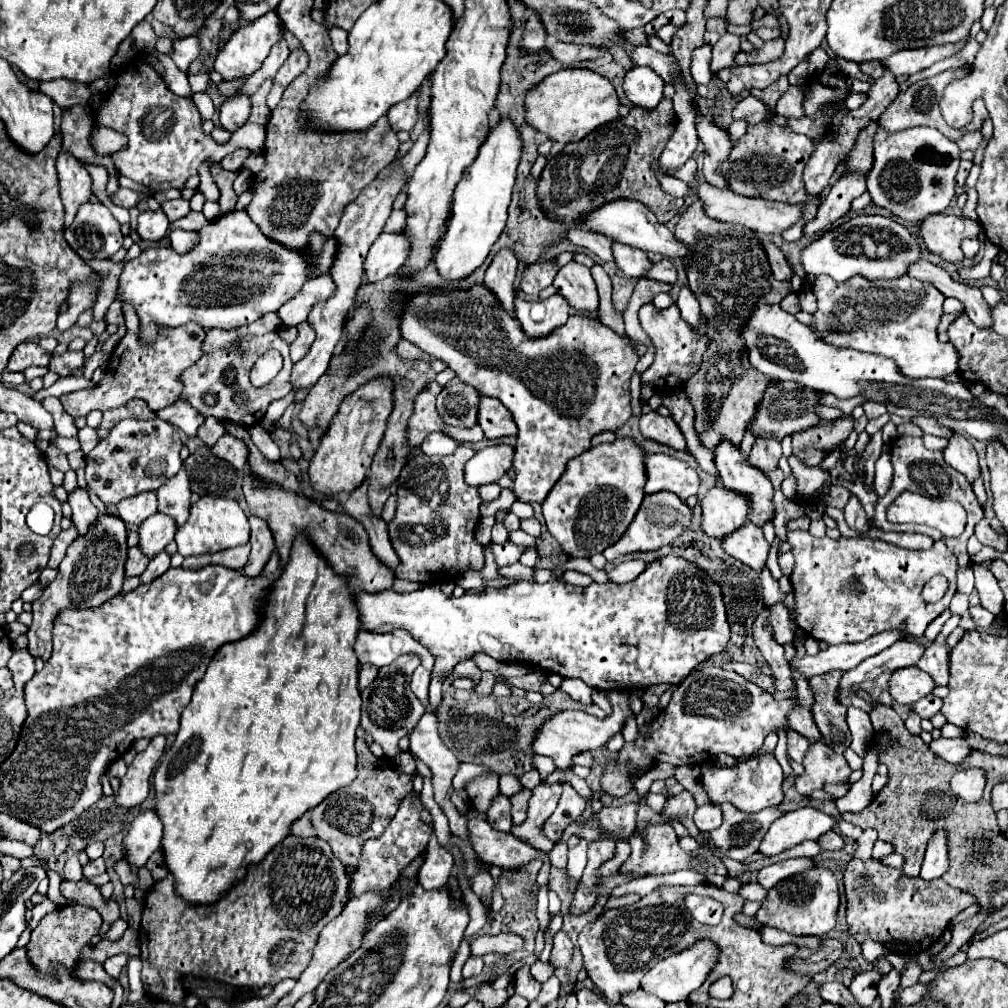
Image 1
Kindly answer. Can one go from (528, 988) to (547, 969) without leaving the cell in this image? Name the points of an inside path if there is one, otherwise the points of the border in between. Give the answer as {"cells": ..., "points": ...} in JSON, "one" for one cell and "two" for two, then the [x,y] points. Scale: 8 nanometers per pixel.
{"cells":"two","points":[[531,966],[531,975],[541,984]]}

